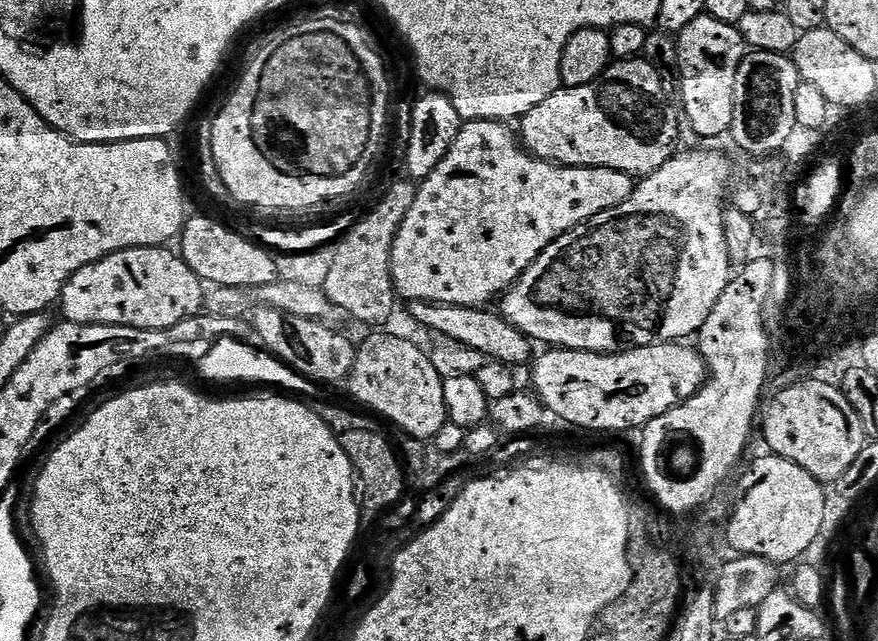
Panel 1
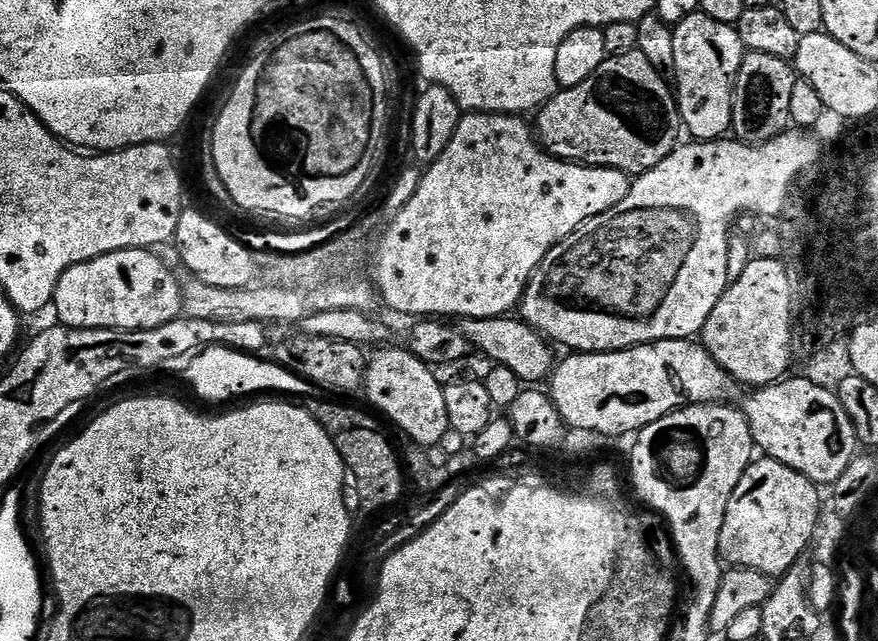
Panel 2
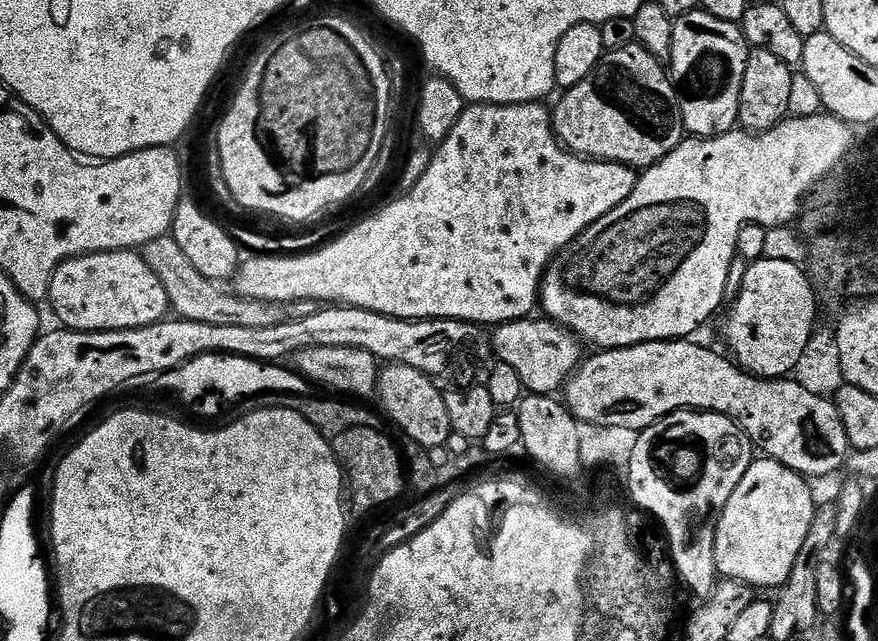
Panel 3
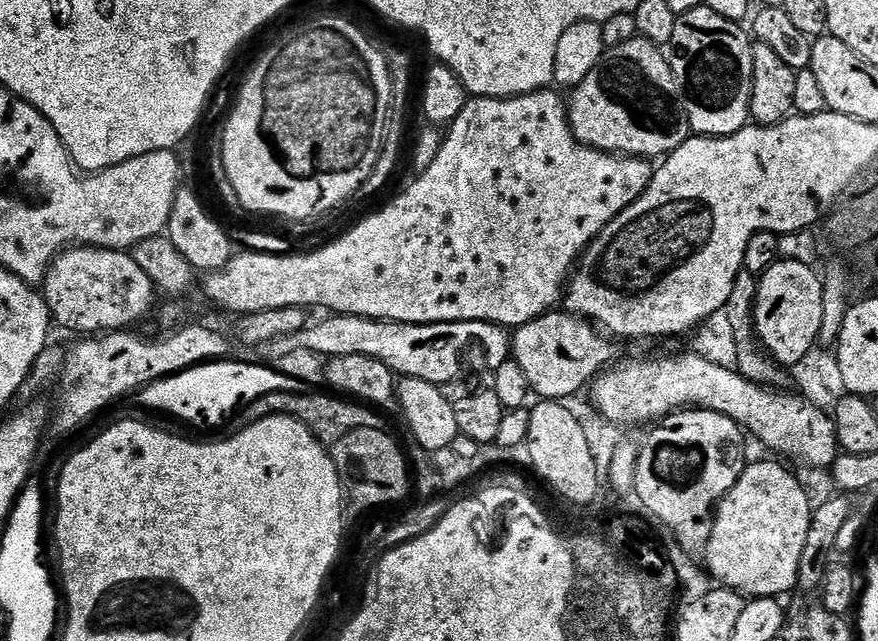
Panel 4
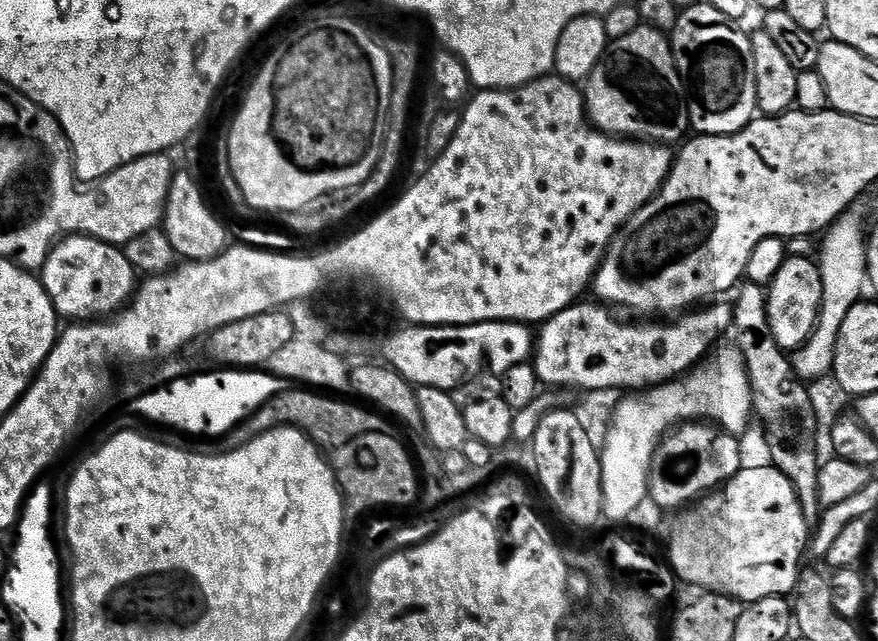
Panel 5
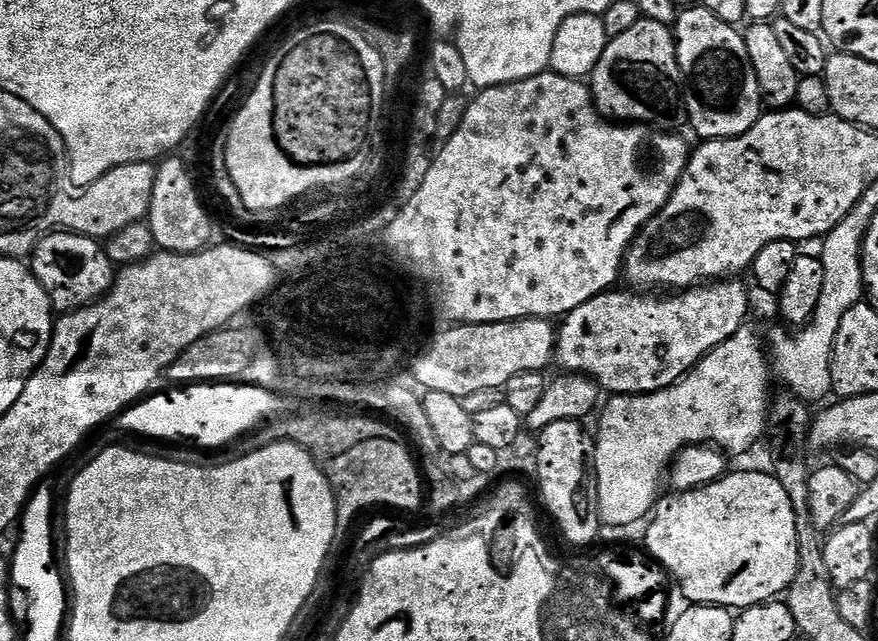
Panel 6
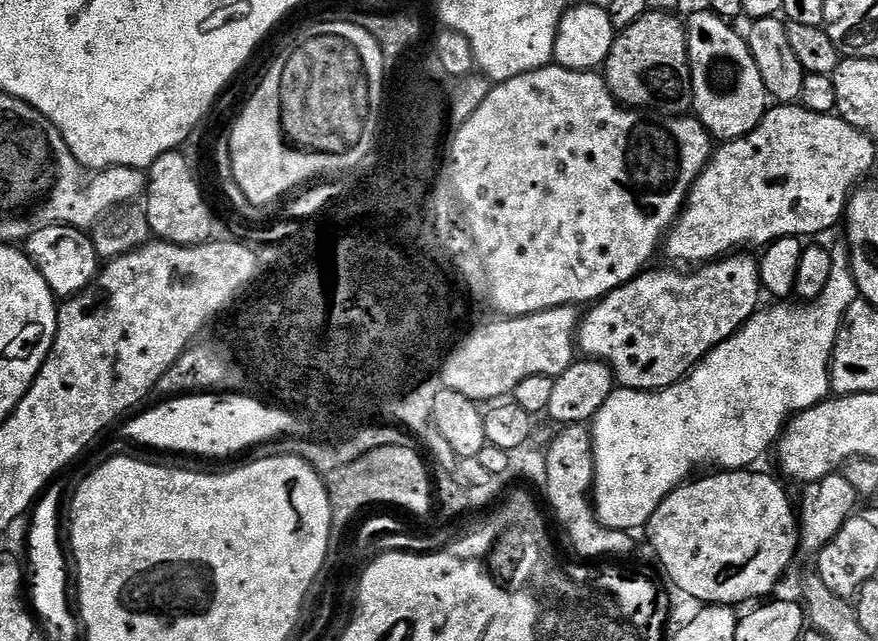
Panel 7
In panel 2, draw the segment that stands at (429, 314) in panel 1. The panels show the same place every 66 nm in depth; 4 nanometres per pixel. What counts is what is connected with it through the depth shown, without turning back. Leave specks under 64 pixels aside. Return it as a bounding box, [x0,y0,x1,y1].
[458,316,554,382]

